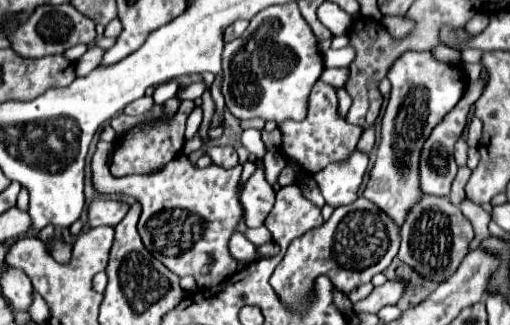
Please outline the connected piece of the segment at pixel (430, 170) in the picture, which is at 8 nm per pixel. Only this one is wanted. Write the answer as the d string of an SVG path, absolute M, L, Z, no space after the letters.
M453 109L429 135L421 151L421 189L425 195L447 197L457 173L453 145L467 125L469 109Z

